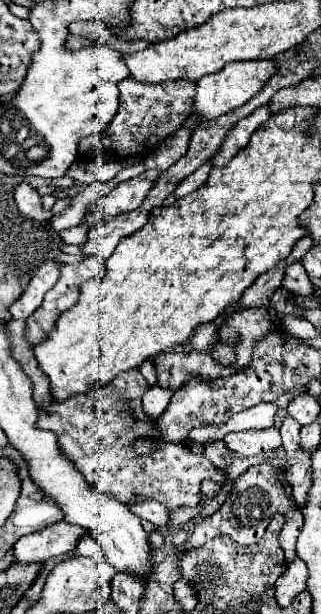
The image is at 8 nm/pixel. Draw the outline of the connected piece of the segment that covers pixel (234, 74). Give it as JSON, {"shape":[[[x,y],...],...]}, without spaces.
{"shape":[[[260,59],[260,61],[238,61],[238,63],[228,63],[222,71],[204,75],[196,83],[196,97],[194,97],[194,109],[192,117],[198,115],[202,119],[216,119],[240,105],[244,105],[248,99],[252,99],[264,85],[266,81],[276,73],[276,63],[274,59]]]}

